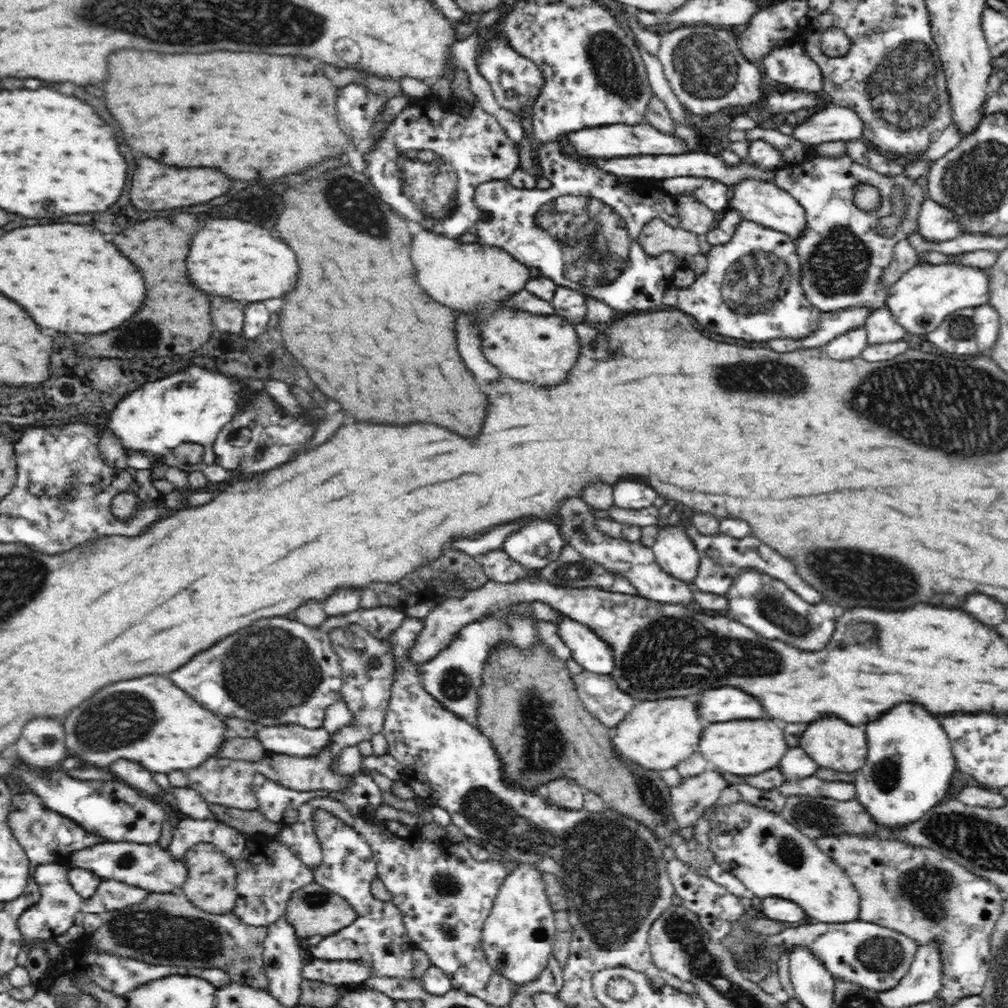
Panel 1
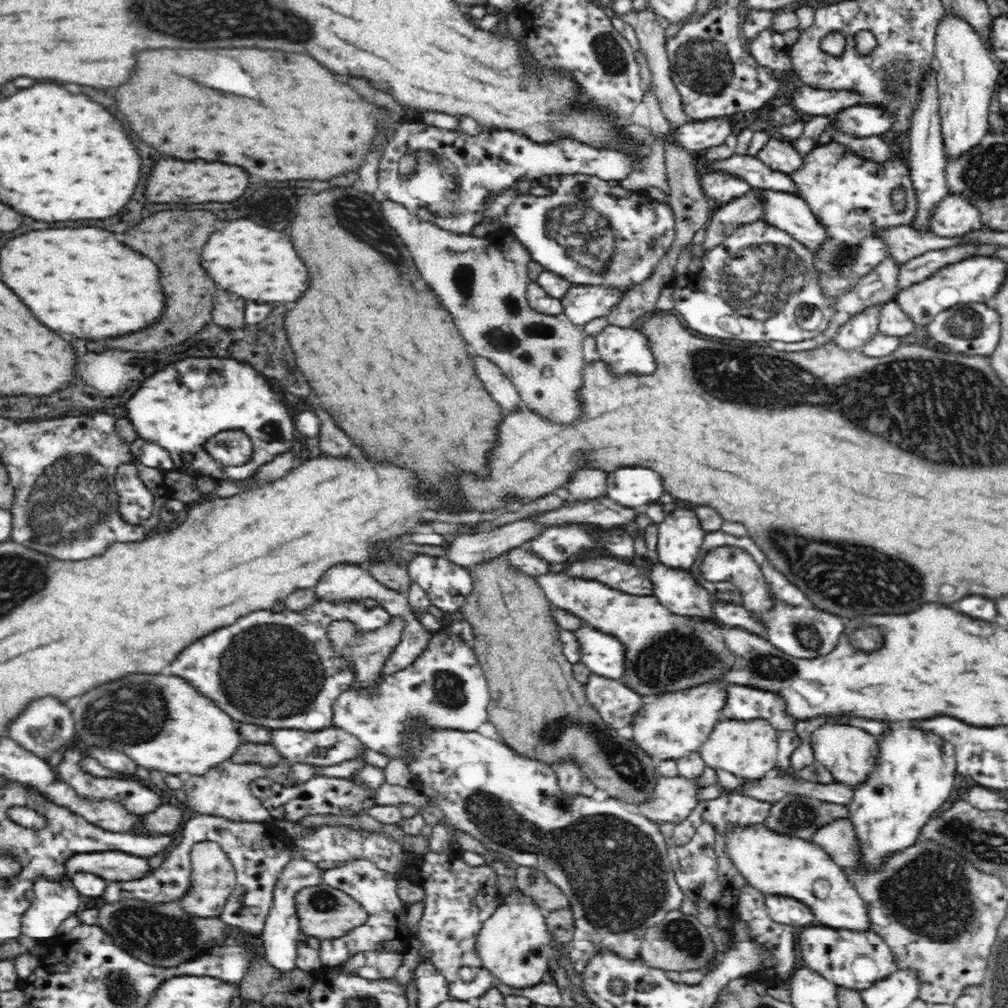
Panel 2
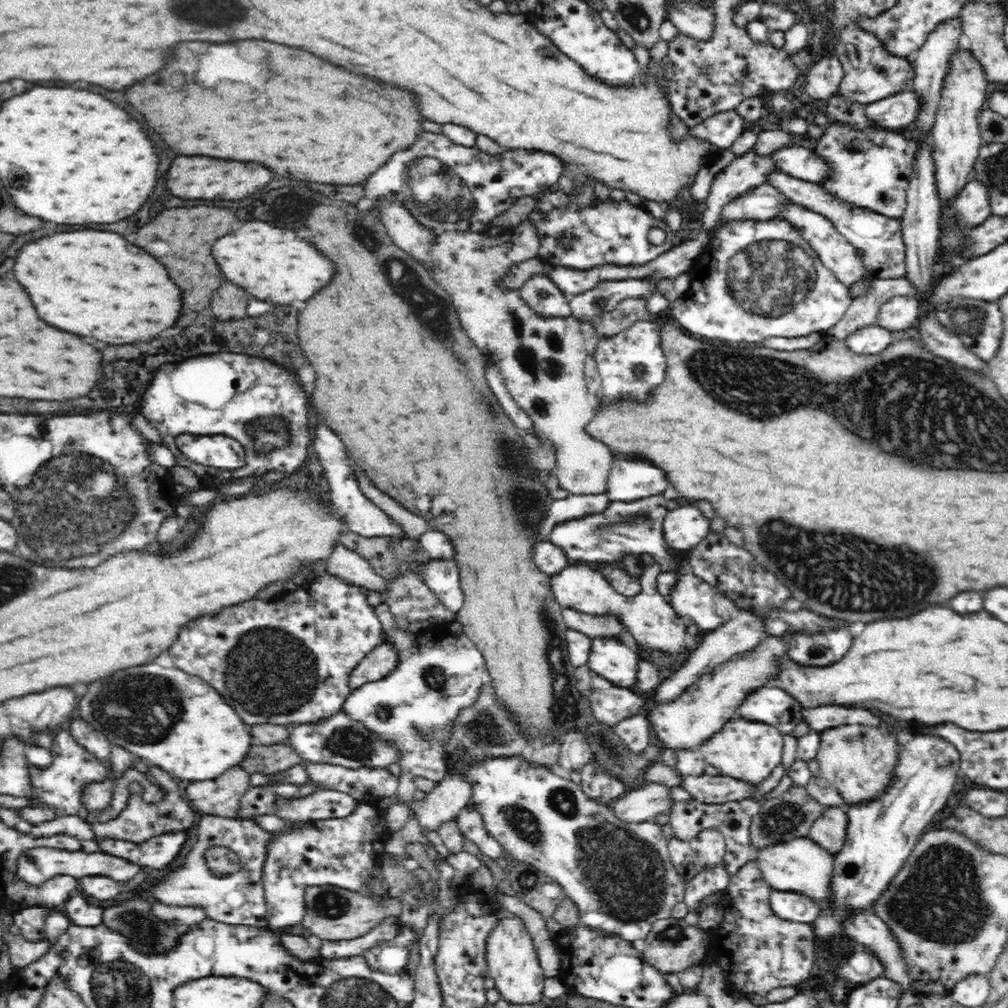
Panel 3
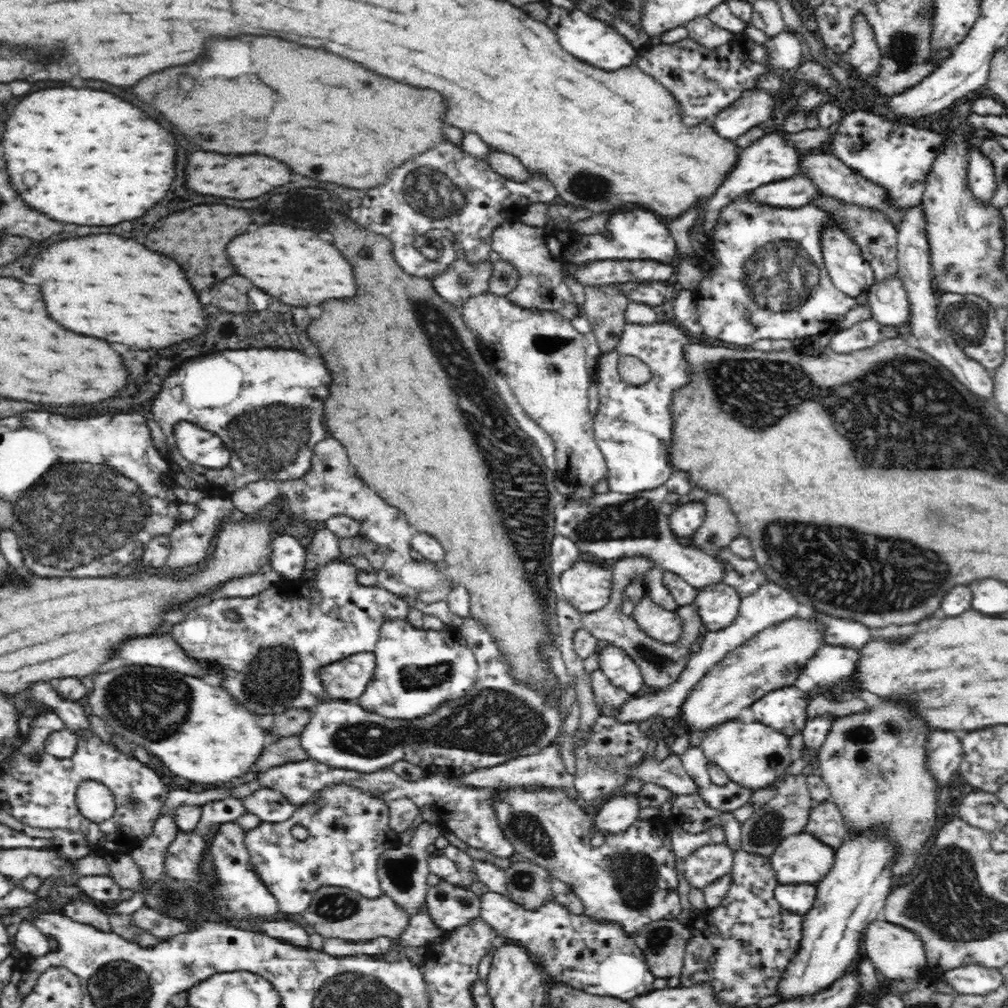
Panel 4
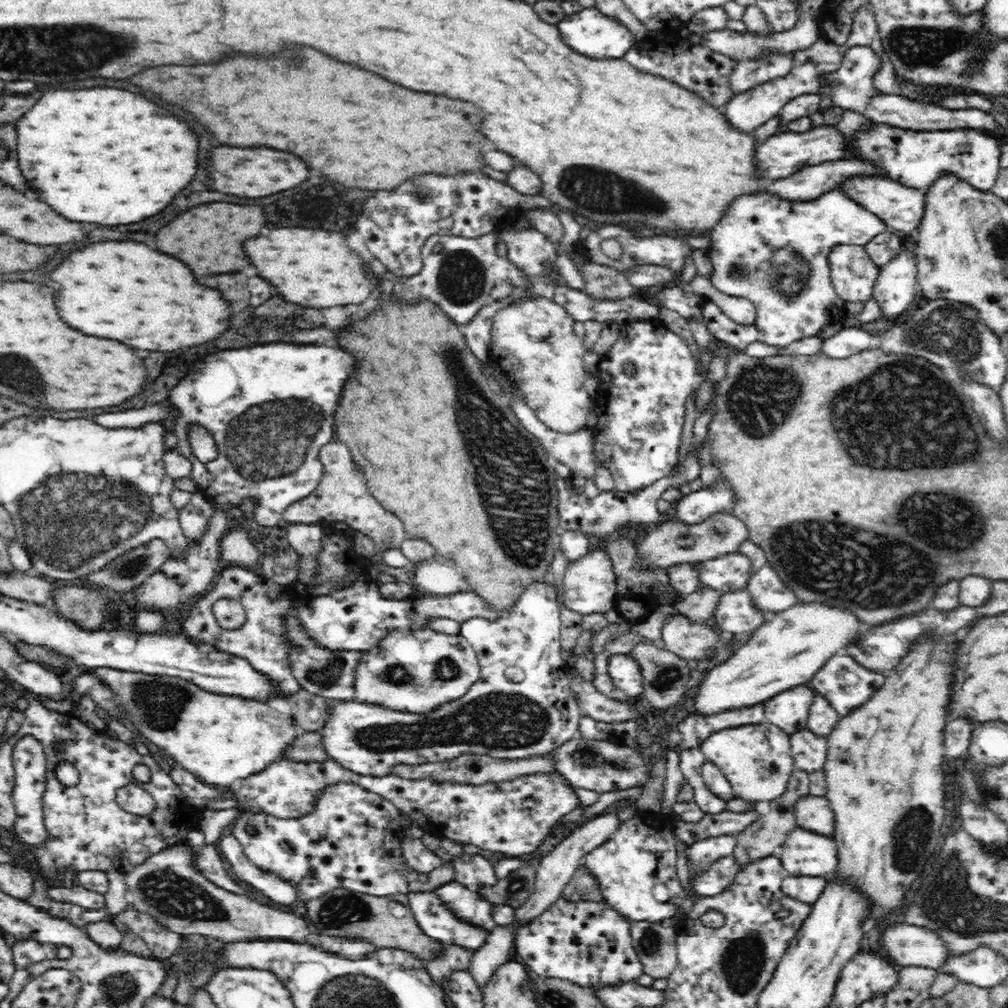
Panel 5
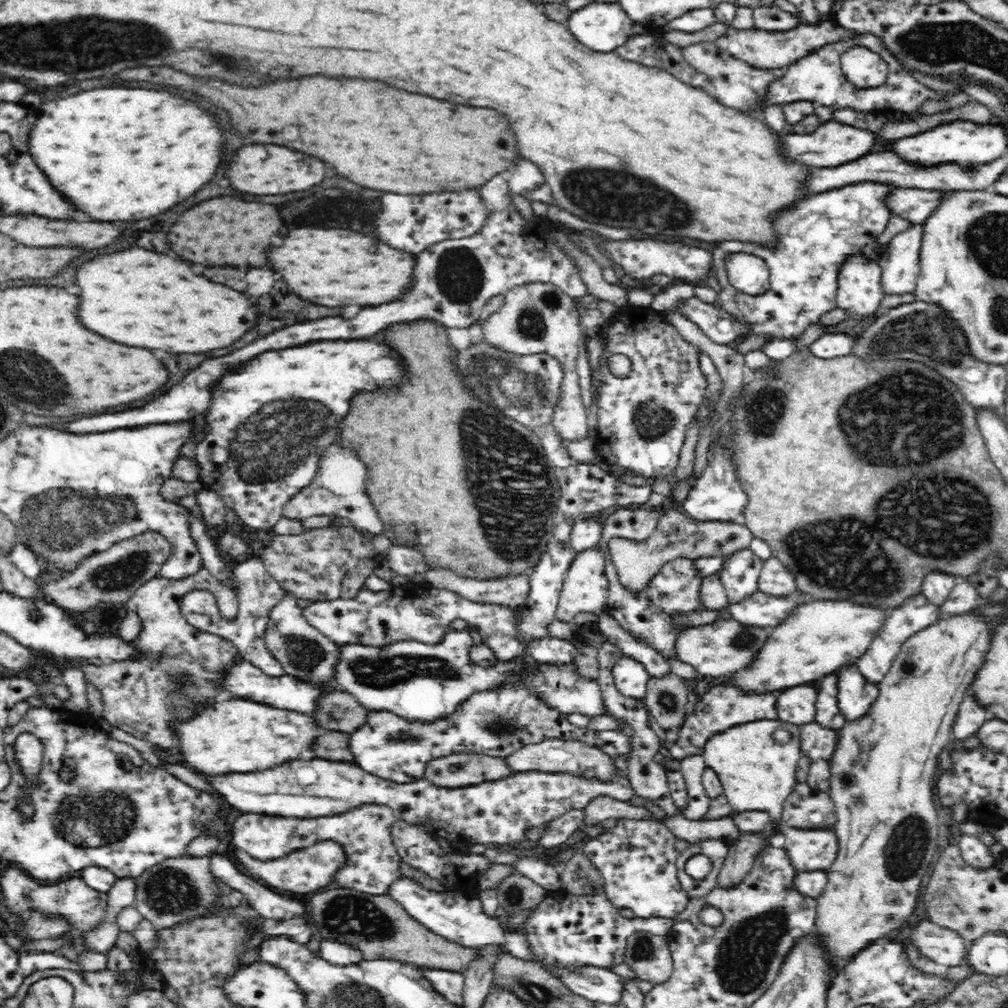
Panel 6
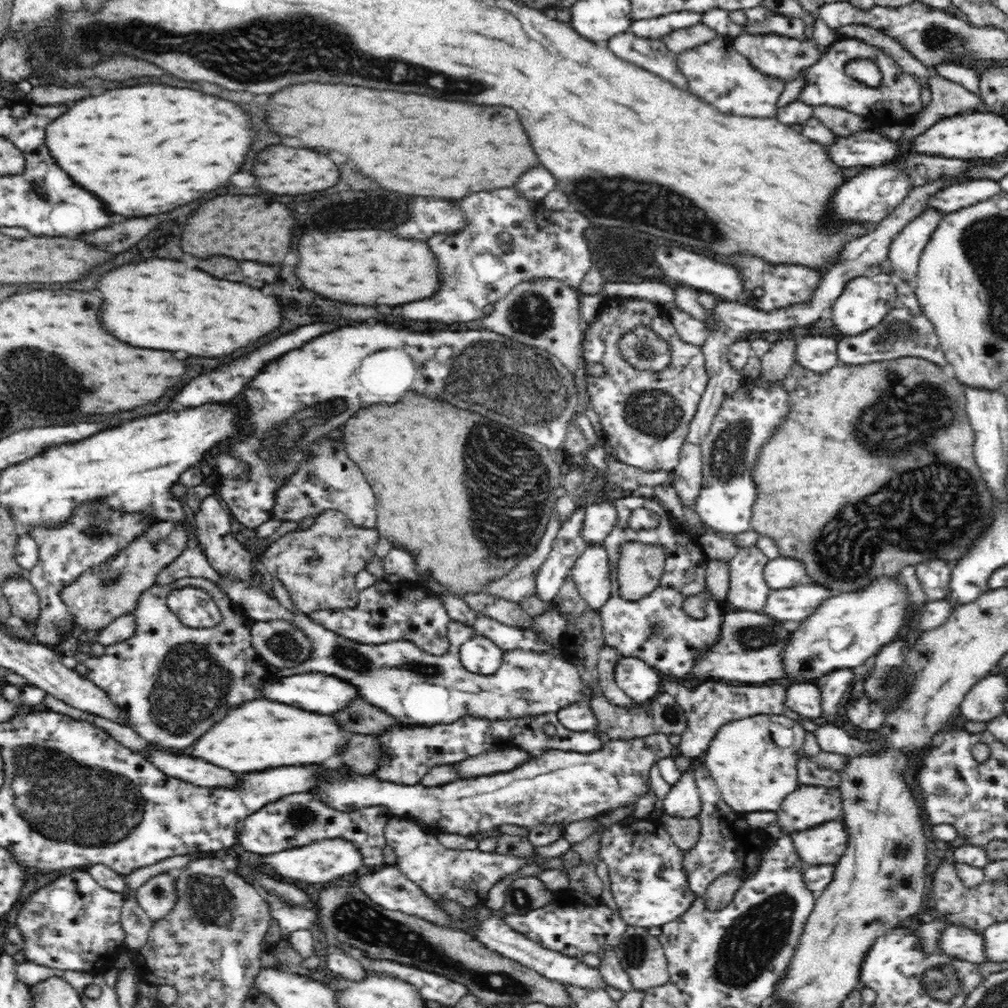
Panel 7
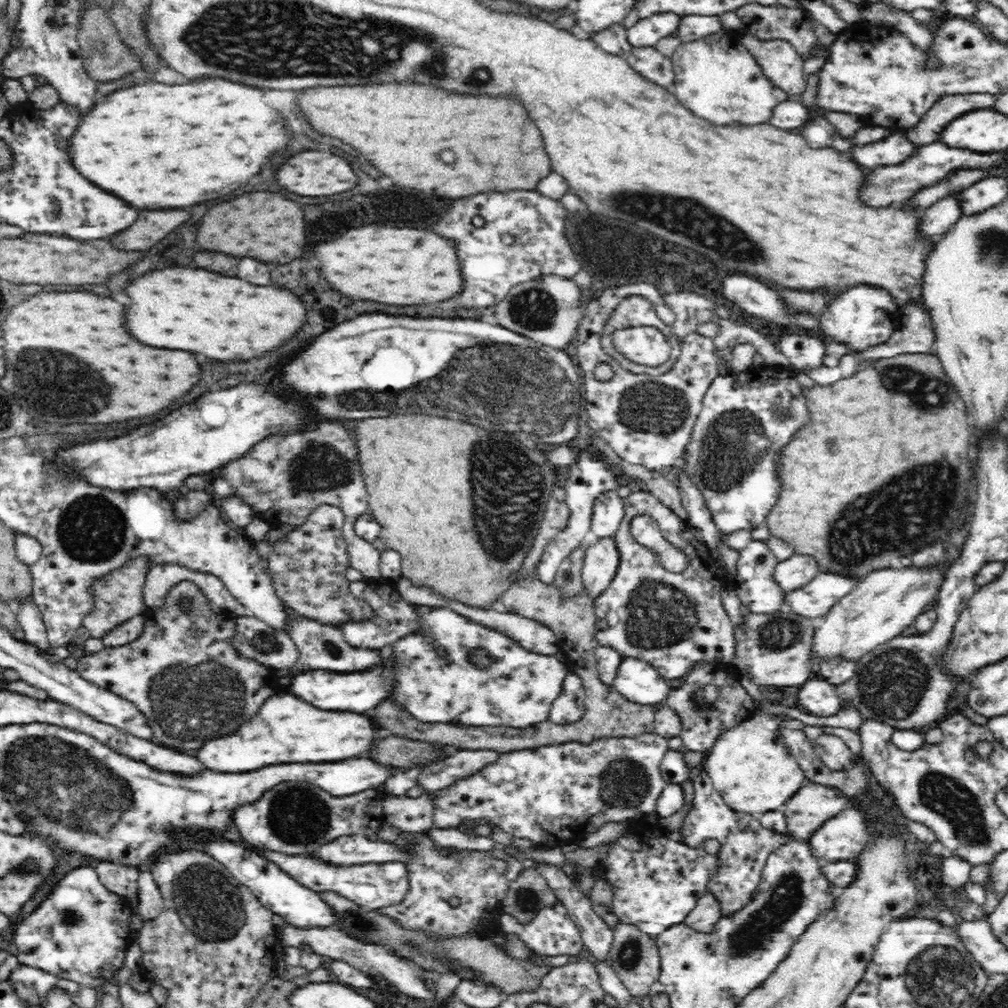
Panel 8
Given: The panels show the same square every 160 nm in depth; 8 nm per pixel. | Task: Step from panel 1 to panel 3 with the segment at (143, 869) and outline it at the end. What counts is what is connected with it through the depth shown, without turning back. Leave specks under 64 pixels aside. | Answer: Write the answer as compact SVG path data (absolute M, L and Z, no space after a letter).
M36 847L24 850L24 854L18 858L18 875L32 884L43 883L54 874L68 874L68 876L74 876L77 880L82 876L108 876L108 878L118 880L118 882L128 882L128 880L134 878L134 874L138 870L140 868L128 859L119 856L108 856L106 853L102 854L102 851L91 853L84 851L64 852L64 850L52 850L48 847Z

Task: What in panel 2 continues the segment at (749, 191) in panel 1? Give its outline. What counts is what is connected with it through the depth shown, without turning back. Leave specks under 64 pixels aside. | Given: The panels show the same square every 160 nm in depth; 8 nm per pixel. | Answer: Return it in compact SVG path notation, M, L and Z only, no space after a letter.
M756 189L762 203L761 218L810 250L826 240L826 231L802 198L790 192Z

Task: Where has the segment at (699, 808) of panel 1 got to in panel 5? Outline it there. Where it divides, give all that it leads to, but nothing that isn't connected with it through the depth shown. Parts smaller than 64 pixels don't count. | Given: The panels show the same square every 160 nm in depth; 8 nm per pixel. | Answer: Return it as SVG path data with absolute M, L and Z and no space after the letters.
M610 809L610 812L604 813L604 815L596 814L596 816L579 823L569 837L560 842L554 850L544 857L538 858L534 892L530 894L526 903L516 908L516 917L525 923L536 915L542 914L542 911L545 911L555 900L558 900L564 887L572 880L574 873L578 870L581 858L590 850L598 848L606 840L610 840L614 836L614 832L621 828L622 823L616 810Z

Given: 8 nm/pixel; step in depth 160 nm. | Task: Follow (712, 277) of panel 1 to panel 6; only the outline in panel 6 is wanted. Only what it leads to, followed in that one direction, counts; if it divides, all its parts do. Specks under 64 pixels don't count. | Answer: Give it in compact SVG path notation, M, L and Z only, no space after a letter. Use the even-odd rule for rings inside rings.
M862 182L848 184L830 191L804 198L800 202L794 202L792 206L786 206L774 214L770 214L770 226L772 226L773 243L741 242L730 240L718 242L712 251L712 265L715 269L714 276L720 284L720 293L713 302L718 311L725 312L731 320L745 326L745 331L736 338L735 344L750 338L760 336L764 342L770 340L798 340L810 325L820 322L820 318L838 307L837 302L837 272L839 264L846 255L856 254L866 245L878 241L878 236L887 228L891 214L884 207L884 198L888 196L892 187L874 183ZM730 253L746 253L757 256L765 261L769 268L769 287L762 294L746 295L732 288L727 279L726 269L723 263L725 256Z

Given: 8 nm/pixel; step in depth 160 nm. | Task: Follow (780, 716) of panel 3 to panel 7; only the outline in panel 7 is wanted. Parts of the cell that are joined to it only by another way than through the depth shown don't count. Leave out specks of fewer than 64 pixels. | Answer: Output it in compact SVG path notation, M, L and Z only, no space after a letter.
M800 682L788 686L783 706L796 712L803 720L819 721L822 712L821 695L814 682Z

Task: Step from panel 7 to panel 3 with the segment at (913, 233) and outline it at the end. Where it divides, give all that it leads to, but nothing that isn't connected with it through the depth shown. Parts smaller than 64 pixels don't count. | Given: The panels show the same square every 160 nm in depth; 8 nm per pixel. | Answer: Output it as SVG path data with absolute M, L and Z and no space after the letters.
M894 297L881 307L878 325L890 332L902 332L915 327L920 316L919 298Z

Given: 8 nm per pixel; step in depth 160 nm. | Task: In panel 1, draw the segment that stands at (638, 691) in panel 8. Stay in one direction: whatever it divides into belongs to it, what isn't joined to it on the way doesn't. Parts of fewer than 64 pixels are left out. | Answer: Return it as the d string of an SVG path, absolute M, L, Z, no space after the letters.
M559 613L553 623L558 636L570 649L571 658L584 670L597 674L611 674L614 669L612 651L591 628L562 613Z

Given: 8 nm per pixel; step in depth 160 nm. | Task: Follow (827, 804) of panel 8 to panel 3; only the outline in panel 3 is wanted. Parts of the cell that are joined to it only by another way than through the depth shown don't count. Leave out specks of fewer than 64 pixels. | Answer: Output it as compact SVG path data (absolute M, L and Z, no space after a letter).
M827 807L810 829L810 839L830 854L840 854L846 844L847 824L845 808Z

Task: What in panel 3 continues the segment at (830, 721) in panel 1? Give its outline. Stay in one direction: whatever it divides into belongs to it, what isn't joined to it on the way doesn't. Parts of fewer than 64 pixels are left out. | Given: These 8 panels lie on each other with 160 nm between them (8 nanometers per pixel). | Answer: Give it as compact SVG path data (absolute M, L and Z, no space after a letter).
M860 724L843 725L819 734L815 759L819 763L820 776L830 782L850 806L872 800L888 788L899 746L898 736L882 729Z

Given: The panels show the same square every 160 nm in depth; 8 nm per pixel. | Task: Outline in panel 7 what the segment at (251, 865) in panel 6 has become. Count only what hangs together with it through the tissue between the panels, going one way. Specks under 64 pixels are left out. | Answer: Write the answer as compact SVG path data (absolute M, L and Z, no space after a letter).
M324 839L306 846L292 847L280 853L272 853L270 856L260 858L266 868L279 880L290 883L302 882L302 884L328 884L340 876L348 876L352 872L360 870L363 865L362 855L354 844L346 839Z

